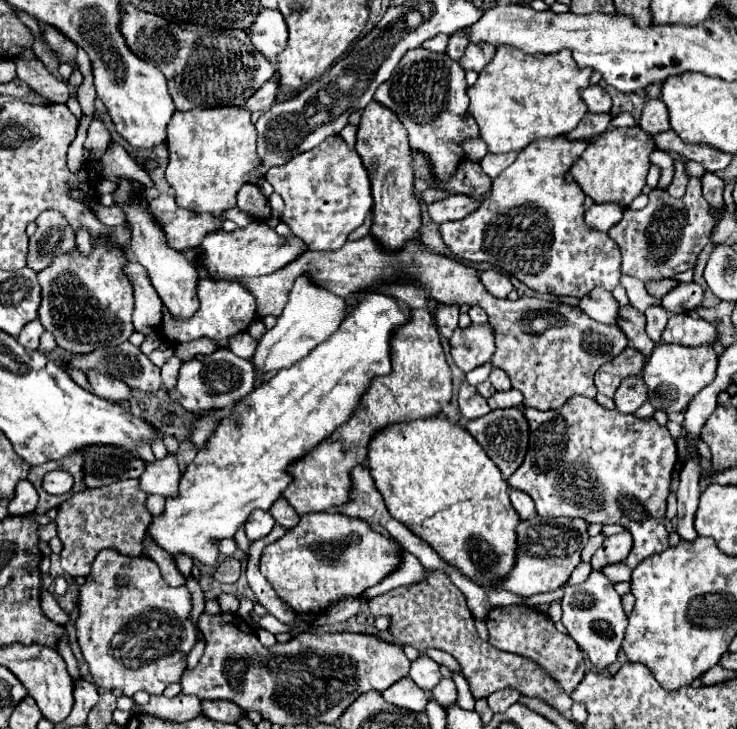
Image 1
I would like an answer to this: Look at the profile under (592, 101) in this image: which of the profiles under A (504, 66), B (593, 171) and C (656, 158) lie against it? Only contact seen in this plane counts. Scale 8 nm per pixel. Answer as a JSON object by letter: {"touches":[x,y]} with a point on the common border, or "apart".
{"A":{"touches":[582,99]},"B":"apart","C":"apart"}

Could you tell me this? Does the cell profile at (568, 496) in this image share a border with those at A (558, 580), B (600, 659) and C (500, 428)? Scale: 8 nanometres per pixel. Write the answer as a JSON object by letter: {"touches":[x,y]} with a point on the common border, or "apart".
{"A":{"touches":[562,516]},"B":{"touches":[607,577]},"C":{"touches":[527,444]}}

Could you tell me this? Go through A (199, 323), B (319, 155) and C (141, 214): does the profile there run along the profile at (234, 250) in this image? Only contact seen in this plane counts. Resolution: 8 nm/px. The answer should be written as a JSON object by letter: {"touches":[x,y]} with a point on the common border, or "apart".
{"A":{"touches":[219,279]},"B":{"touches":[302,240]},"C":{"touches":[196,265]}}

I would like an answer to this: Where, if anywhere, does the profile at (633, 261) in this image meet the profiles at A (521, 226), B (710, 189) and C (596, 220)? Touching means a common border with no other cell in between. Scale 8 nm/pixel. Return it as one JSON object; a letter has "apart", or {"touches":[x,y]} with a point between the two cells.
{"A":{"touches":[619,251]},"B":{"touches":[706,200]},"C":{"touches":[618,221]}}

